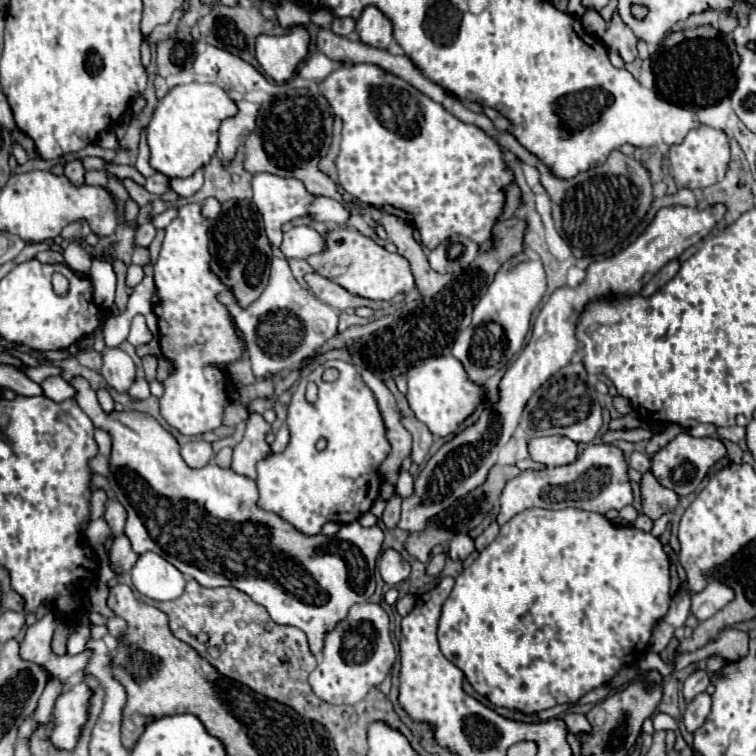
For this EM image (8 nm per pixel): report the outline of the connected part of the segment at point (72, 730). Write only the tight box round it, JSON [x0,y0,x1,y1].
[50,680,90,750]

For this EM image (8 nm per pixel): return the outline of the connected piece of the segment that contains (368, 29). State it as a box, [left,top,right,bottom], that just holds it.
[356,6,392,50]

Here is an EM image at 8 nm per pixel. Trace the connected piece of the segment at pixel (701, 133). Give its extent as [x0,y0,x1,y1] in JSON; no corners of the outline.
[668,124,730,190]

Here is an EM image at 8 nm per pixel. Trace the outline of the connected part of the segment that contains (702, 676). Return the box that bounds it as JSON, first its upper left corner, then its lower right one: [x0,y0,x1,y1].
[682,670,710,702]

